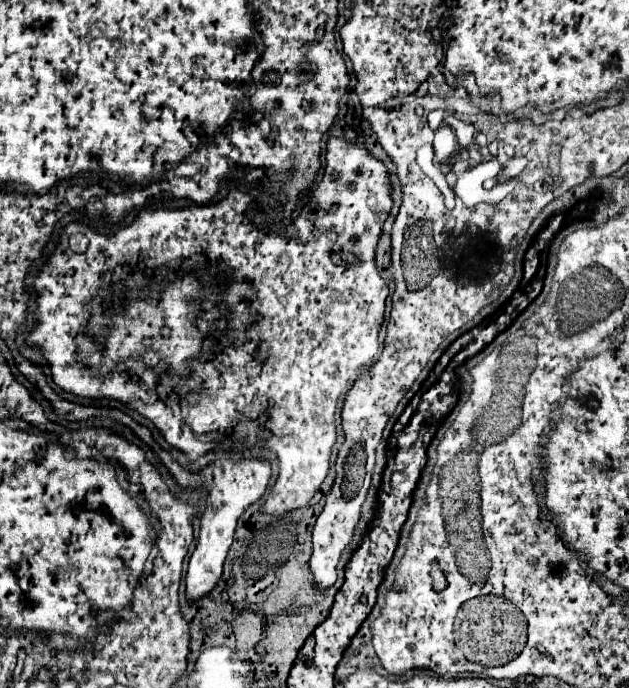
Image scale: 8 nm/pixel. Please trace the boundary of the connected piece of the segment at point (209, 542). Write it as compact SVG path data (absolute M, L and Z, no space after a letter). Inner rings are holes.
M158 444L158 460L166 466L169 473L177 483L185 487L195 487L197 483L203 483L209 489L209 499L207 507L201 519L201 531L199 531L199 543L189 559L189 569L187 569L187 597L189 599L199 599L207 595L217 579L221 577L223 571L223 561L227 557L227 551L233 543L237 519L243 515L243 511L257 503L271 479L271 463L267 459L241 459L241 461L229 461L229 459L217 459L215 463L207 465L203 471L197 473L186 471L176 461L173 460L169 451L164 450Z

